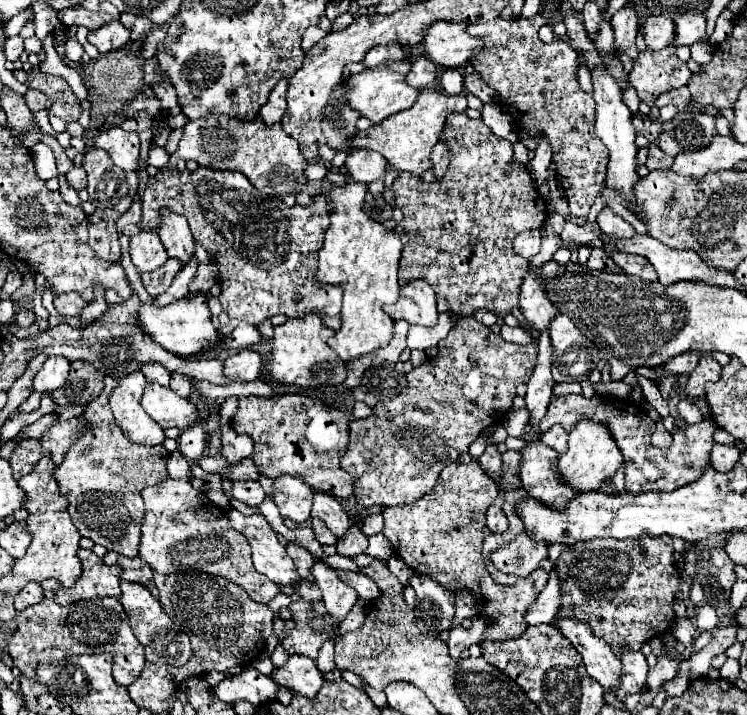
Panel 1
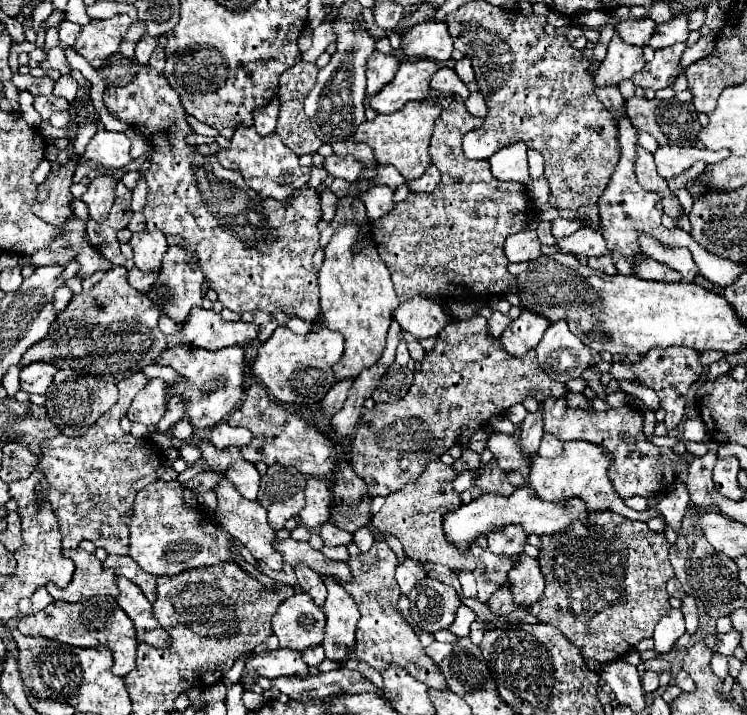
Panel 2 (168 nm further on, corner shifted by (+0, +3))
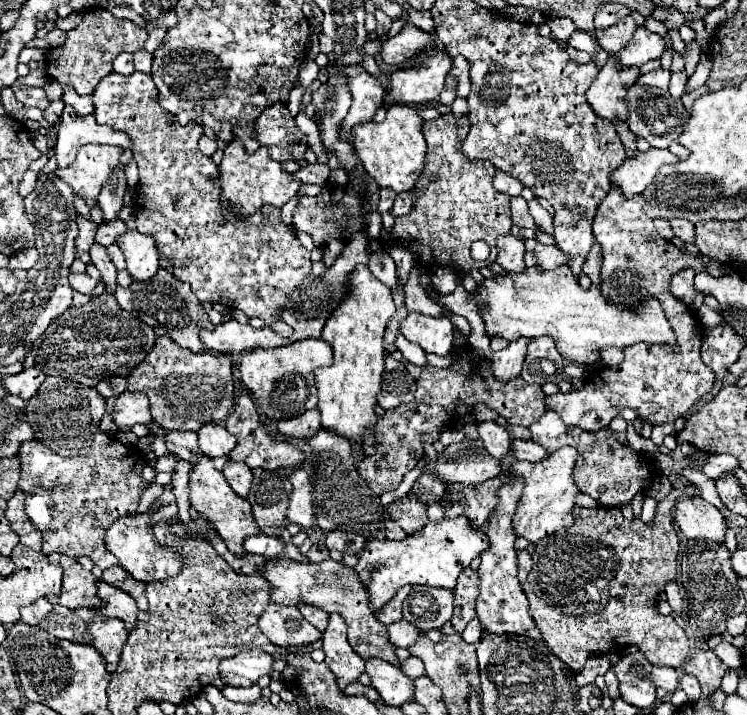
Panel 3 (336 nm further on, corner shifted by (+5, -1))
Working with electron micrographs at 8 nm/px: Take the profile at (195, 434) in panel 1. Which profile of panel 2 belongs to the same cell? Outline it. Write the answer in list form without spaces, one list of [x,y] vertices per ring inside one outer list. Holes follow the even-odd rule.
[[[174,345],[168,347],[162,357],[156,361],[158,365],[172,367],[180,379],[186,379],[184,383],[172,385],[174,395],[182,397],[186,405],[186,417],[196,429],[214,427],[220,423],[226,415],[230,415],[236,405],[242,399],[244,391],[244,351],[242,347],[224,347],[218,351],[206,351],[206,349],[194,349],[192,345]]]

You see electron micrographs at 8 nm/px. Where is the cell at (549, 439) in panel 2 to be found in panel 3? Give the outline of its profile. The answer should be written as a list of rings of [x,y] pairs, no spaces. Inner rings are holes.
[[[515,439],[513,441],[513,455],[515,459],[525,459],[525,461],[543,461],[547,457],[547,451],[539,445],[539,443],[533,443],[531,439],[529,441],[523,441],[523,439]]]

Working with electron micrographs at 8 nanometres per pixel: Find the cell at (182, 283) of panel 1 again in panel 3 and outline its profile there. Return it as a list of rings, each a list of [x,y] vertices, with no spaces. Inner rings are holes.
[[[93,243],[91,263],[99,269],[105,291],[91,297],[91,301],[81,307],[69,307],[61,317],[57,317],[57,321],[51,321],[45,333],[33,343],[23,367],[35,367],[45,375],[79,379],[83,385],[97,387],[101,381],[107,381],[115,375],[129,377],[129,373],[143,361],[145,353],[153,349],[155,333],[151,329],[129,329],[129,313],[117,305],[113,295],[117,287],[117,267],[111,263],[103,245]],[[89,359],[93,369],[89,369]]]

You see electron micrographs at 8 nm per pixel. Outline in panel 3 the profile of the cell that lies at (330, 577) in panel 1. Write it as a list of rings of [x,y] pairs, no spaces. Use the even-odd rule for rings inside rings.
[[[339,613],[329,615],[329,625],[323,631],[323,647],[325,651],[325,663],[333,671],[339,689],[345,689],[345,685],[357,681],[359,673],[363,673],[365,661],[351,649],[347,641],[347,629],[345,621]]]

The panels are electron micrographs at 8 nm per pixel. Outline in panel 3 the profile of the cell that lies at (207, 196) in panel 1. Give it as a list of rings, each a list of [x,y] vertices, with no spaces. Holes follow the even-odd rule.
[[[135,71],[131,75],[107,75],[91,95],[93,115],[97,123],[107,123],[113,129],[125,131],[133,141],[135,161],[139,167],[139,185],[135,199],[135,219],[137,231],[151,235],[157,243],[161,267],[171,271],[177,279],[187,281],[199,301],[221,303],[229,309],[241,309],[247,317],[259,317],[269,327],[281,335],[289,335],[293,329],[279,319],[279,313],[287,297],[299,289],[303,279],[311,273],[309,251],[299,243],[293,225],[283,223],[281,209],[265,205],[261,211],[249,217],[231,215],[221,203],[221,185],[219,169],[211,157],[203,155],[197,147],[199,137],[203,135],[203,125],[187,123],[181,125],[177,117],[165,111],[157,99],[157,87],[151,75]]]

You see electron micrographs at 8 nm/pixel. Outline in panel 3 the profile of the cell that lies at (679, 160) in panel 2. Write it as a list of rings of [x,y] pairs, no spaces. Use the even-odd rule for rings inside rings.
[[[649,149],[647,153],[637,153],[637,157],[625,159],[621,167],[617,167],[611,175],[611,183],[621,187],[627,197],[639,195],[651,185],[653,177],[663,165],[677,163],[677,155],[669,149]]]

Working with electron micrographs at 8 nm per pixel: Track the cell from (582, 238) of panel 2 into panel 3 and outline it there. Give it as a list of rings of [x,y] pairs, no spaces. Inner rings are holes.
[[[537,245],[535,255],[537,255],[537,265],[543,269],[557,269],[569,263],[569,255],[565,255],[557,245]]]

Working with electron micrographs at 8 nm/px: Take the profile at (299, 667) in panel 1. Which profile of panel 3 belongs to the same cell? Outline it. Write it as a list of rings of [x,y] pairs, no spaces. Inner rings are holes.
[[[245,649],[221,661],[221,679],[231,687],[251,687],[259,677],[273,673],[273,657],[261,649]]]

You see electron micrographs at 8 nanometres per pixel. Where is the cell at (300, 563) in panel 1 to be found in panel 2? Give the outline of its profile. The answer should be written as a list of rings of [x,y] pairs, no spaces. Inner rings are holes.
[[[298,565],[294,567],[294,573],[296,573],[296,579],[298,579],[298,585],[302,591],[306,591],[312,601],[322,607],[324,601],[326,601],[326,585],[322,581],[322,577],[318,573],[314,573],[310,567],[306,565]]]

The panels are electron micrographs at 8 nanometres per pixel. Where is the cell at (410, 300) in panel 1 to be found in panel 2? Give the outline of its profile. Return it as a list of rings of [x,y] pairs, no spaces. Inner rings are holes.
[[[418,295],[412,297],[410,301],[402,303],[394,311],[394,319],[398,325],[414,335],[416,339],[428,339],[428,337],[438,337],[440,331],[446,327],[450,321],[448,315],[444,313],[442,305]]]

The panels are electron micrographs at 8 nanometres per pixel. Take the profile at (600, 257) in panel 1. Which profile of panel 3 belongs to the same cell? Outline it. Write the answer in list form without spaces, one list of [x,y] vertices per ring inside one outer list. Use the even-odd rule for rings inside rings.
[[[593,243],[591,251],[587,253],[585,263],[583,263],[583,271],[585,271],[585,275],[589,275],[593,285],[601,283],[601,249],[597,243]]]

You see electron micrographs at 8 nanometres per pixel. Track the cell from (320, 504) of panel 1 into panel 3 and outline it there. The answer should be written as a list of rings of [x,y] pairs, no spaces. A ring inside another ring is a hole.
[[[297,469],[291,475],[293,493],[289,499],[287,519],[291,523],[301,525],[303,529],[309,529],[315,525],[315,513],[313,513],[313,487],[309,481],[309,475],[303,469]]]

